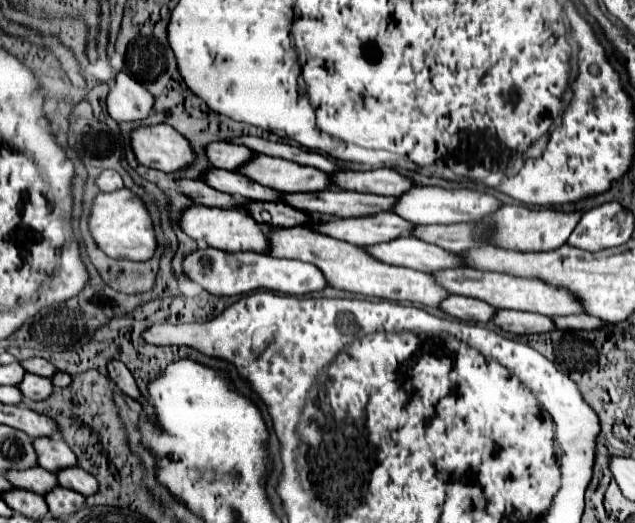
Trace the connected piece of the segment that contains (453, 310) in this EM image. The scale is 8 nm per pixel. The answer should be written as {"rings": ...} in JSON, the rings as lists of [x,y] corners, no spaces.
{"rings":[[[451,295],[441,303],[441,309],[461,321],[473,321],[473,323],[489,323],[497,309],[481,299],[463,297],[463,295]]]}

